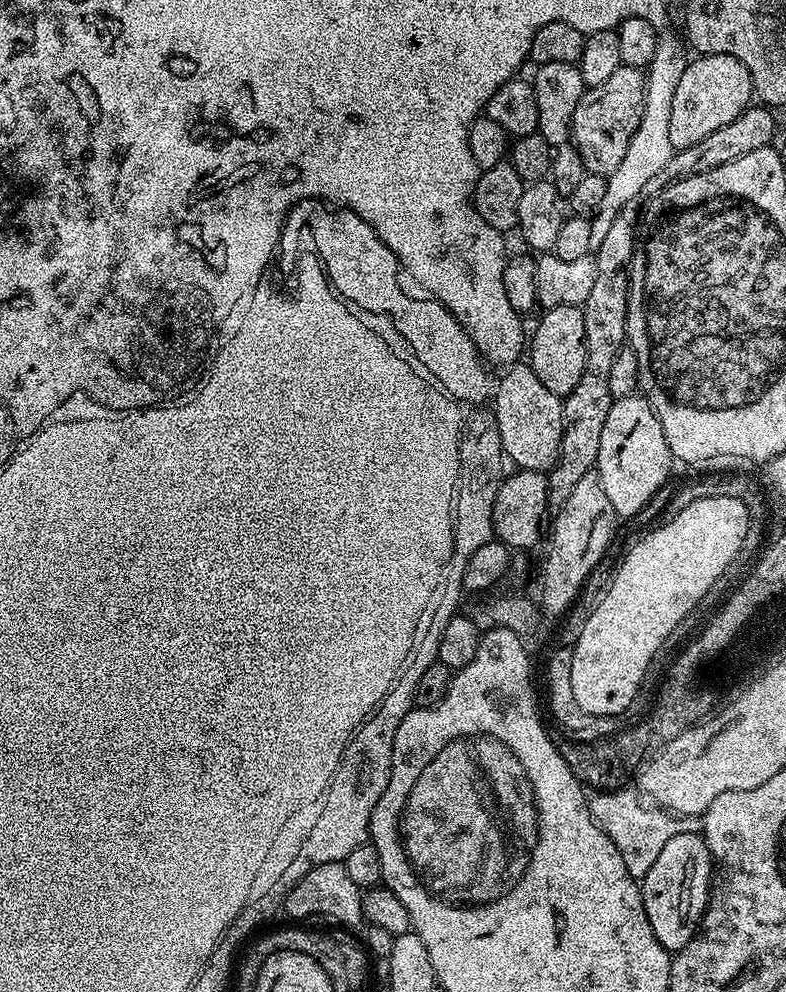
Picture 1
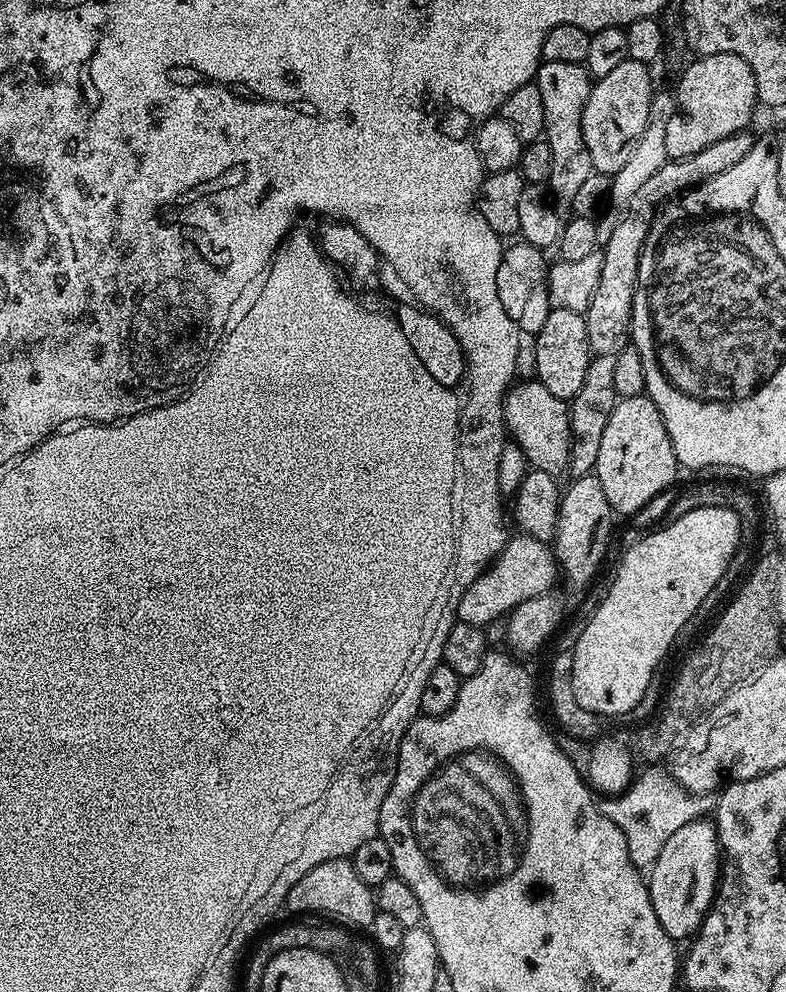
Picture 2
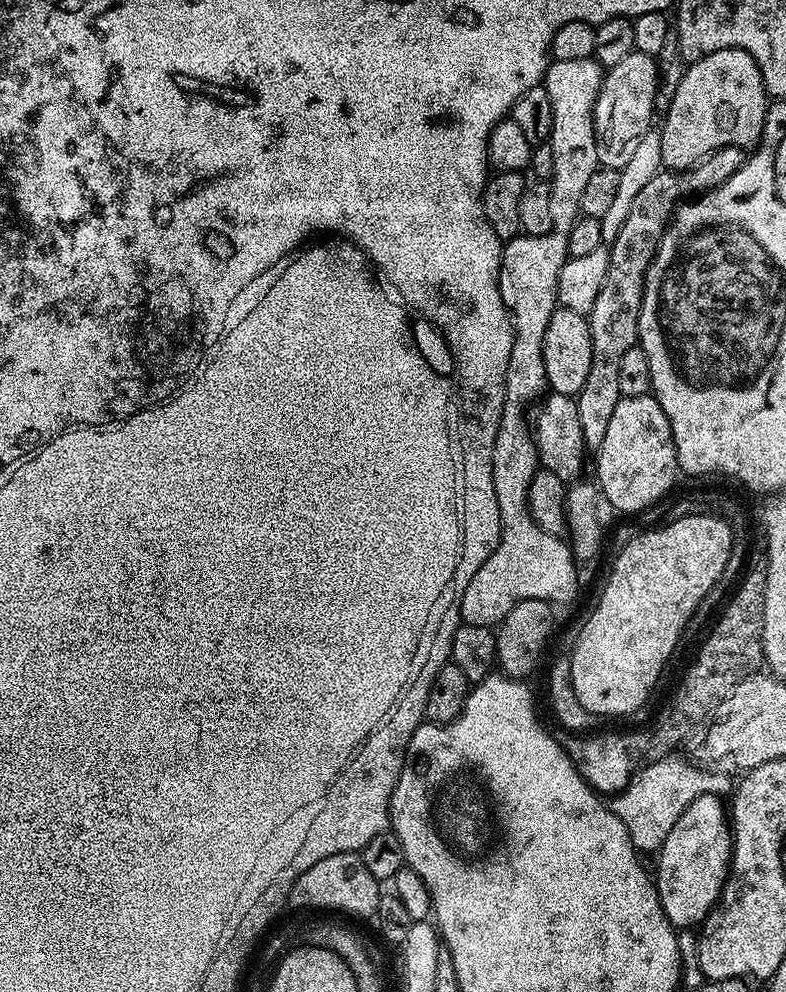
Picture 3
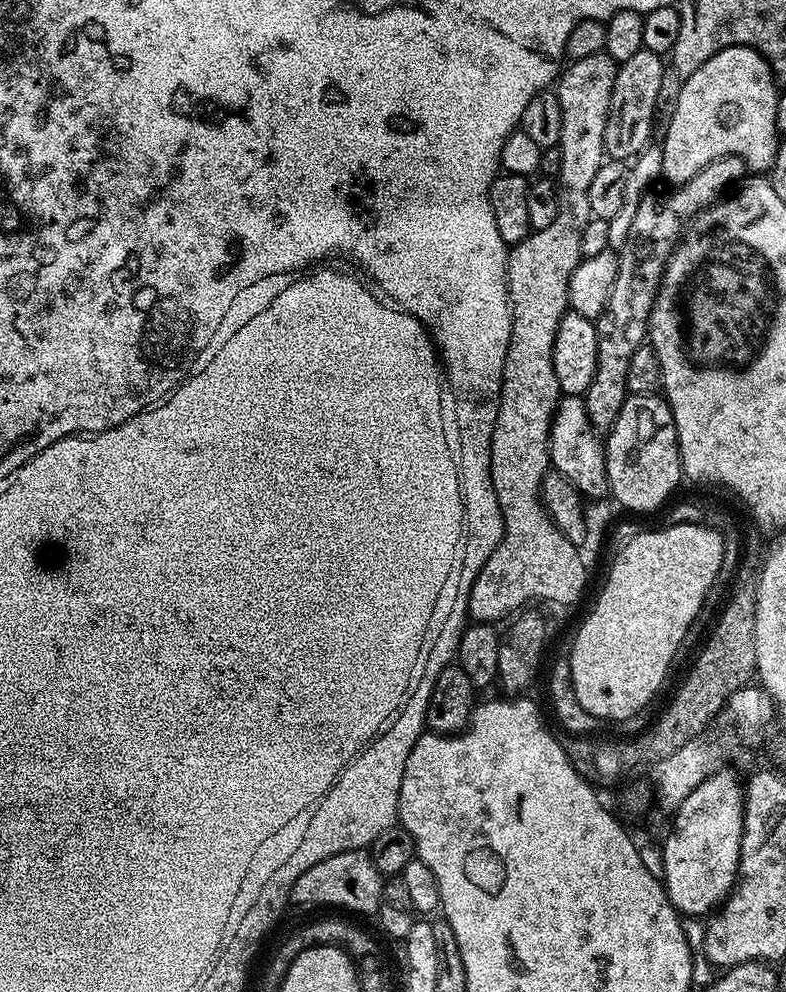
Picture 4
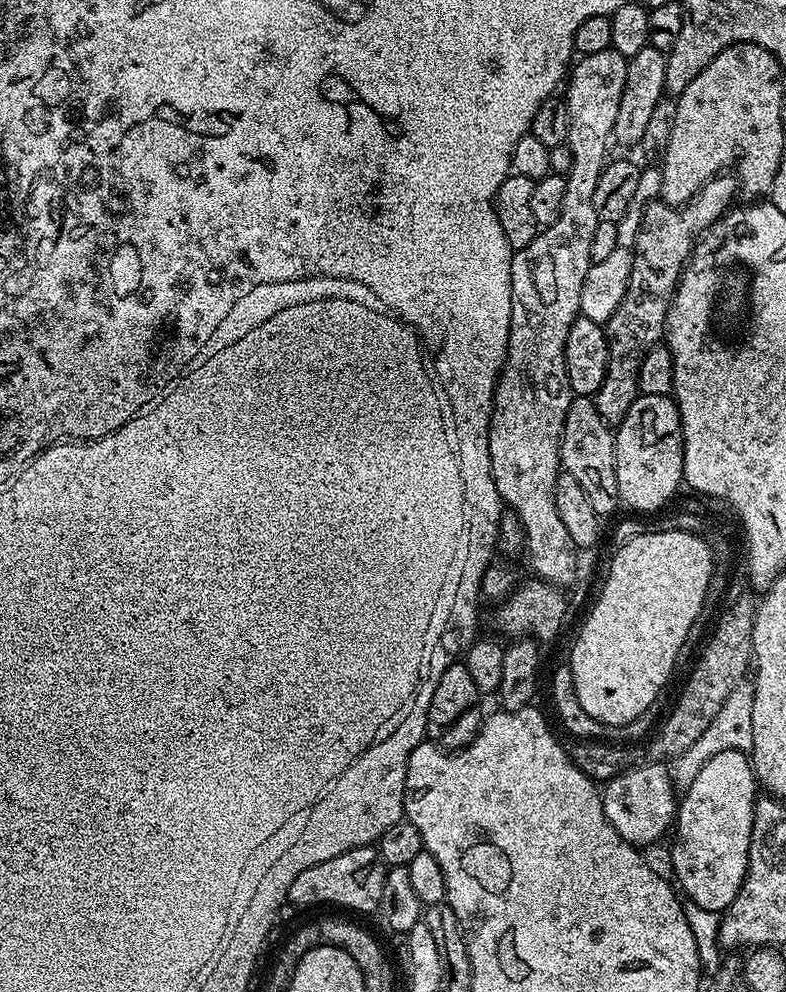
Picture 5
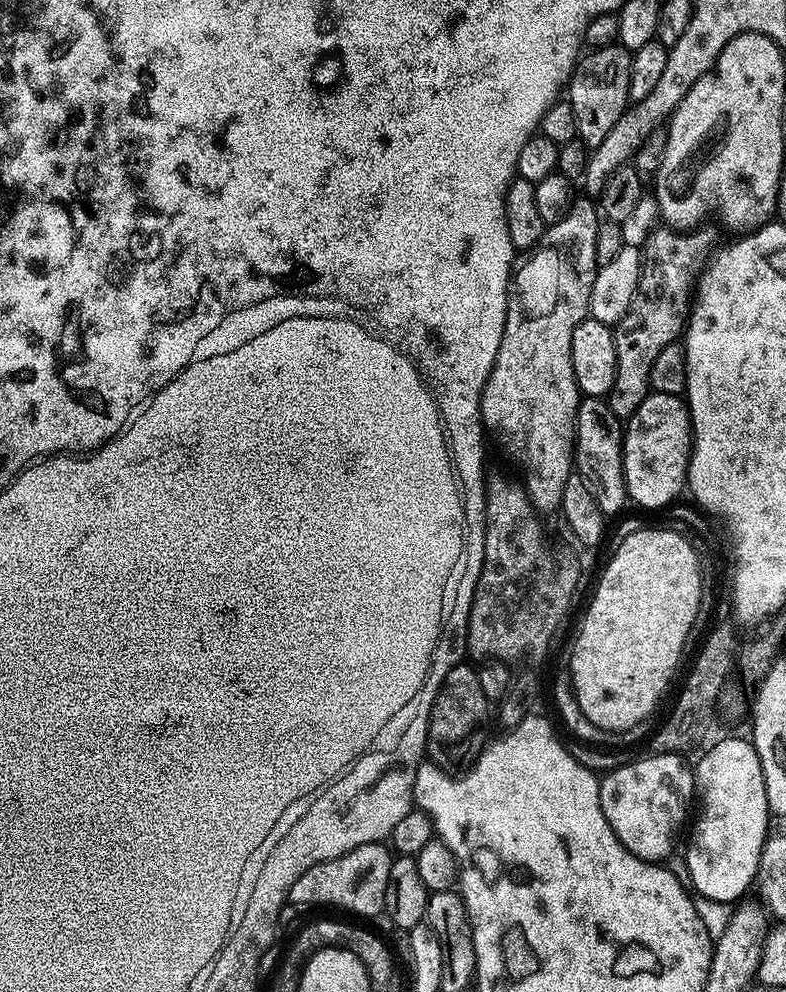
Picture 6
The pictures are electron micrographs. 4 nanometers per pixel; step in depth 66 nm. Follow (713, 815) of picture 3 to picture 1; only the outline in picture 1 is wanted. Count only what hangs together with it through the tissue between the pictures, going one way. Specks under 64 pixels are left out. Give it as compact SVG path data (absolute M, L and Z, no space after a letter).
M685 830L670 838L670 842L662 846L662 854L658 854L654 866L644 875L642 891L646 918L650 918L654 938L658 938L670 954L681 952L695 938L704 909L708 907L710 857L703 835L699 831Z

